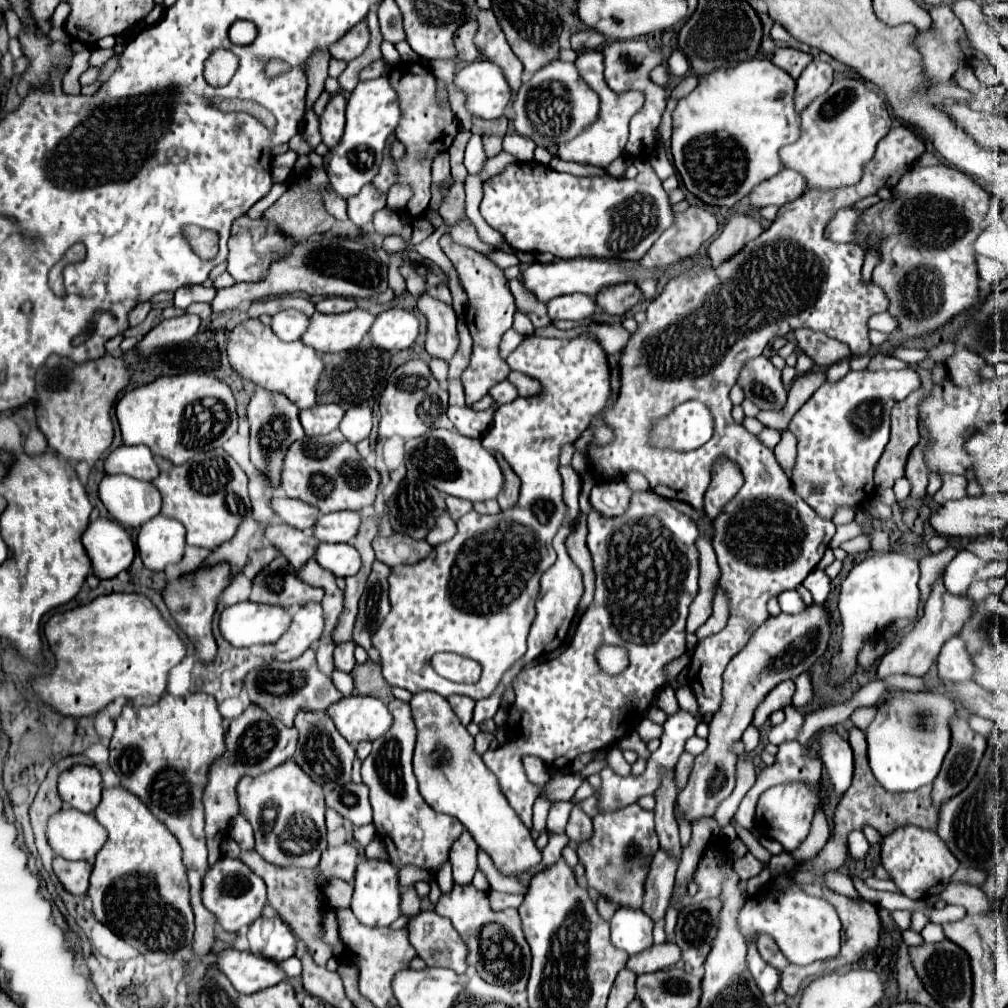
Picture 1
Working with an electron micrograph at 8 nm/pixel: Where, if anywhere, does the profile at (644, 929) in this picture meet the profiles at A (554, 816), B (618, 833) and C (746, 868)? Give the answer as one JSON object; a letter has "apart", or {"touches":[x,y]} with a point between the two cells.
{"A":"apart","B":{"touches":[630,906]},"C":"apart"}

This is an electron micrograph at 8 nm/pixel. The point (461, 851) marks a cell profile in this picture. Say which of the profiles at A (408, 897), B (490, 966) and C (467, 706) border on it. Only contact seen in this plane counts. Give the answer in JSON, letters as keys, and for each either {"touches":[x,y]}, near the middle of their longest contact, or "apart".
{"A":"apart","B":{"touches":[462,884]},"C":"apart"}

